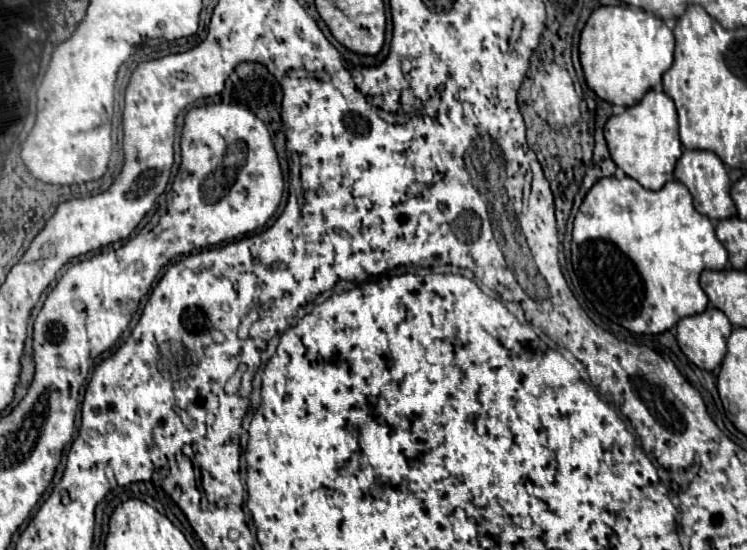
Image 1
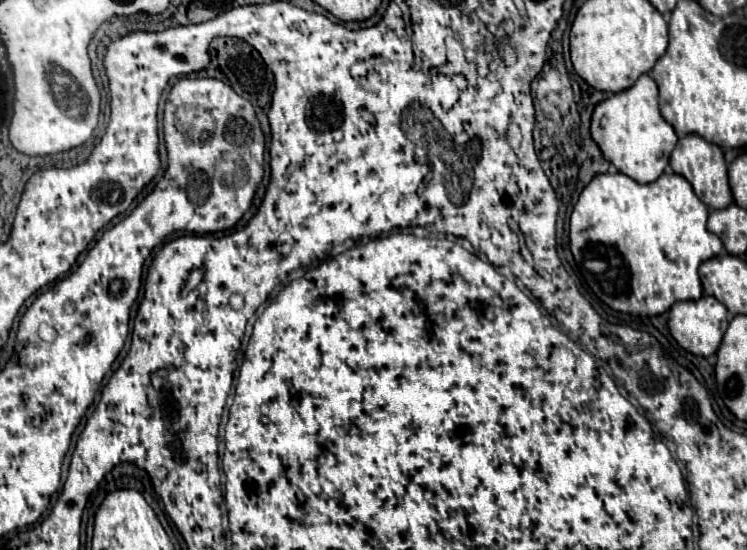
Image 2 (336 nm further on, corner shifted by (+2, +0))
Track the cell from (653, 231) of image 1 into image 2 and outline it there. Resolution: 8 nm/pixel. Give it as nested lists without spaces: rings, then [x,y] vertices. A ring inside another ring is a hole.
[[[621,172],[597,174],[585,186],[573,208],[569,246],[581,268],[583,280],[601,302],[631,316],[659,316],[675,302],[699,300],[703,294],[697,268],[701,262],[711,260],[723,250],[719,236],[713,236],[707,230],[707,218],[707,206],[697,200],[691,184],[683,176],[663,174],[651,184],[639,184]]]

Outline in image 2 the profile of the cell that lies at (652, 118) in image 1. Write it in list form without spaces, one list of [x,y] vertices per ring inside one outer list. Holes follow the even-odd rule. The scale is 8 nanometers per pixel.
[[[643,74],[637,84],[633,84],[633,88],[611,94],[593,110],[591,116],[591,136],[601,148],[605,160],[609,160],[619,172],[639,184],[655,182],[663,174],[665,166],[669,164],[669,154],[677,144],[675,130],[663,120],[659,112],[657,96],[655,80]]]

